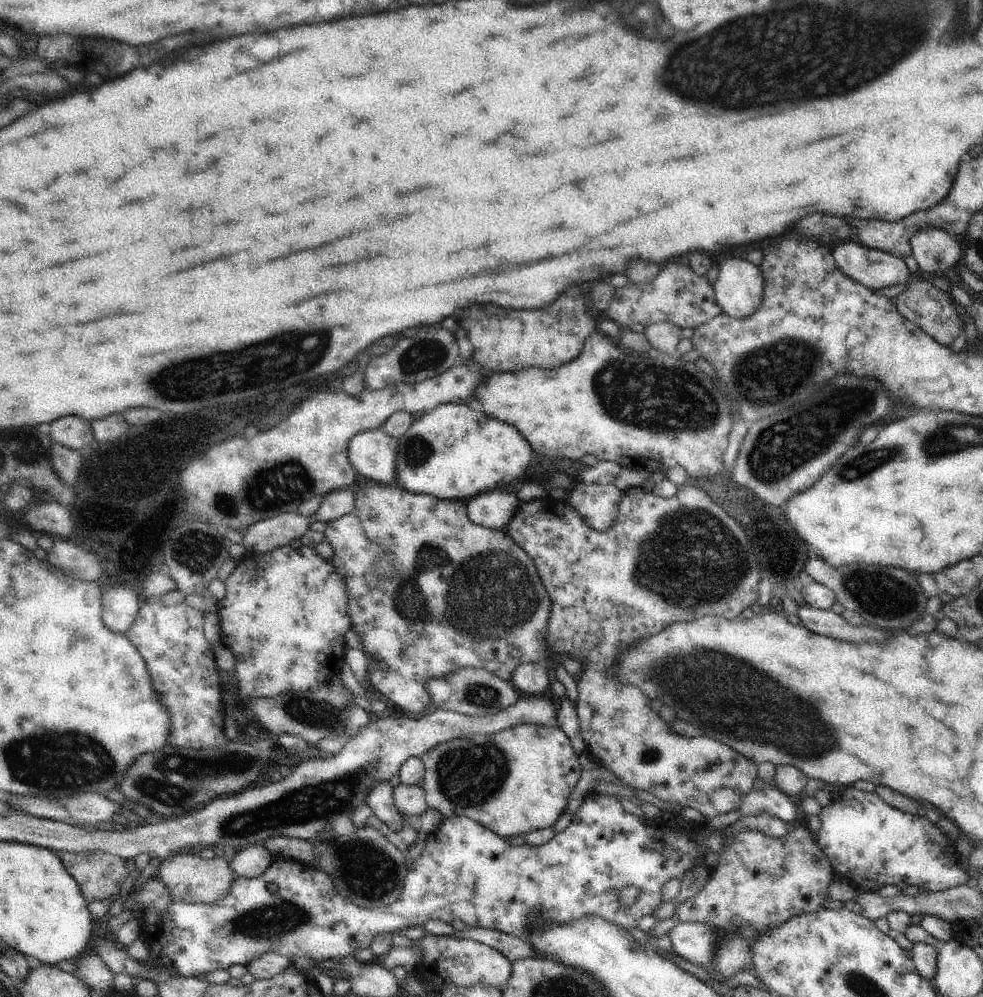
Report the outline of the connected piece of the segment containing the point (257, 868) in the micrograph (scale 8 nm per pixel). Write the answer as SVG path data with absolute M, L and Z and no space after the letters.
M263 844L249 845L238 850L229 865L236 876L245 876L250 879L266 872L273 857Z

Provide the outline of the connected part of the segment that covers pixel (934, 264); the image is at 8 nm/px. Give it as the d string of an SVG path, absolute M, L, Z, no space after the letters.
M920 230L910 240L911 255L917 260L919 272L928 276L944 276L963 263L964 246L961 238L950 236L944 230Z

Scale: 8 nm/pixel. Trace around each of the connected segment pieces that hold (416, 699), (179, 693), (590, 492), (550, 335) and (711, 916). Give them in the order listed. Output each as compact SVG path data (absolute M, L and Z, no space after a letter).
M382 483L370 486L368 490L355 492L356 505L354 510L338 520L327 522L325 540L333 548L334 556L332 564L338 570L338 574L346 582L348 588L348 608L352 618L352 626L362 641L362 652L369 657L369 674L372 686L402 710L408 712L422 712L430 704L430 694L426 690L426 682L432 678L442 678L462 670L462 668L482 668L496 674L502 680L510 681L512 674L518 665L544 662L548 642L546 642L546 628L550 620L552 600L543 581L538 574L534 561L520 548L504 530L492 530L474 524L468 516L466 501L446 500L427 494L412 494L404 490L396 483L384 486Z
M147 597L142 599L140 612L132 628L128 630L127 637L136 646L136 650L142 654L152 686L158 694L158 700L162 706L170 712L172 726L170 726L170 736L168 744L183 749L194 750L216 750L226 744L227 738L224 735L224 722L226 718L221 689L220 678L218 678L218 666L211 645L206 640L202 628L204 613L183 601L180 604L166 606L160 599Z
M579 482L566 498L566 503L586 520L590 528L604 531L610 524L614 524L622 497L623 491L613 483L595 485Z
M570 286L554 304L542 308L542 310L512 310L512 308L500 308L496 304L474 304L470 308L456 309L453 312L456 326L462 326L468 330L468 338L474 344L472 361L480 364L485 374L515 373L527 368L560 368L580 356L584 350L586 340L600 330L599 319L591 308L586 308L586 300L578 286Z
M799 822L792 825L790 834L784 838L770 838L758 830L744 830L734 834L734 840L723 842L724 852L719 855L718 865L710 869L709 880L696 896L688 898L678 905L675 915L682 922L702 922L712 926L718 932L716 956L712 963L716 972L724 978L730 978L737 972L749 972L752 964L752 944L754 938L766 930L776 930L786 924L790 918L802 914L819 912L828 900L828 889L836 880L837 873L830 859L814 843L814 834Z

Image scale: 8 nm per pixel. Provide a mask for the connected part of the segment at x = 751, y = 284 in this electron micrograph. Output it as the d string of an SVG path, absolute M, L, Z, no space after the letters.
M728 258L720 266L720 274L713 287L722 313L737 319L748 318L762 304L764 274L744 258Z

